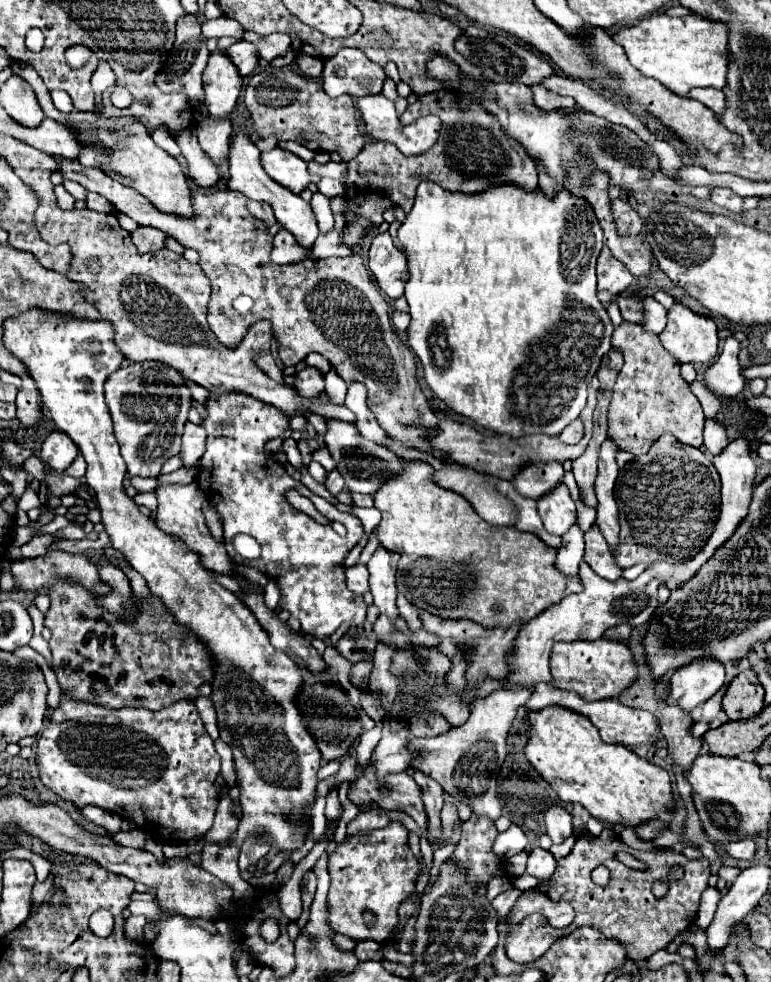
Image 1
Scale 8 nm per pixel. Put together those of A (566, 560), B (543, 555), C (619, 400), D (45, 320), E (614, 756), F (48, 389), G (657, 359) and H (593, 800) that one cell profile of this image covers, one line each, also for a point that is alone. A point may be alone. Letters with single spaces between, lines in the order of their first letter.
A
B
C G
D F
E H

